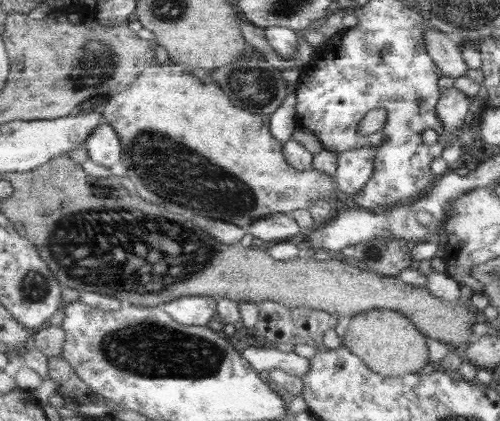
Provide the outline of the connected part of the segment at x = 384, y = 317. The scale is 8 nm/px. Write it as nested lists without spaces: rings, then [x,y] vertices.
[[[374,309],[357,314],[346,321],[343,335],[345,347],[383,376],[404,376],[421,371],[431,361],[427,338],[405,314],[392,309]]]

